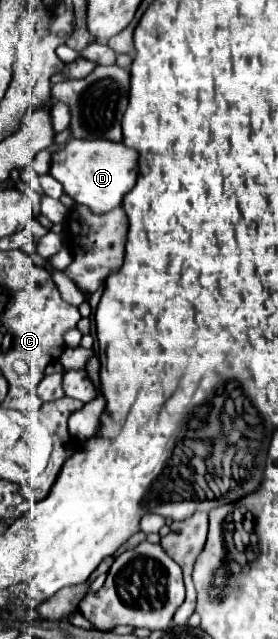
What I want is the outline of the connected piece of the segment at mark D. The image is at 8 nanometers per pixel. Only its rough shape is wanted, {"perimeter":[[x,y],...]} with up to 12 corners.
{"perimeter":[[72,139],[50,175],[102,215],[138,177],[138,153],[106,139]]}

